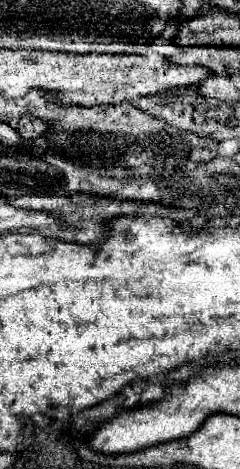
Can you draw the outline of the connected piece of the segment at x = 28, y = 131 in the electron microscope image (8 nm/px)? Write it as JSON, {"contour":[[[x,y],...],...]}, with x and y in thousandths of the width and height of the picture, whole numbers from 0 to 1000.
{"contour":[[[92,247],[83,256],[75,256],[75,281],[83,281],[83,290],[100,294],[100,299],[142,299],[142,294],[158,294],[175,281],[192,281],[200,277],[200,269],[183,269],[192,260],[183,256],[158,256],[158,252],[142,252],[142,247]]]}

